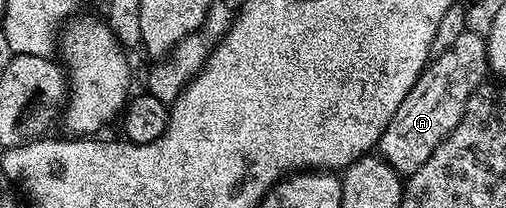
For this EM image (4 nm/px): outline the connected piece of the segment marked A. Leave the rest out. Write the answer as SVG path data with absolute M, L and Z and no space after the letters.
M467 29L456 38L455 45L441 56L434 58L415 81L413 88L403 97L403 105L395 109L395 117L383 129L379 144L380 158L391 164L402 177L414 175L435 153L435 149L459 125L465 112L467 101L475 89L486 82L489 70L489 49L484 38L481 39Z

